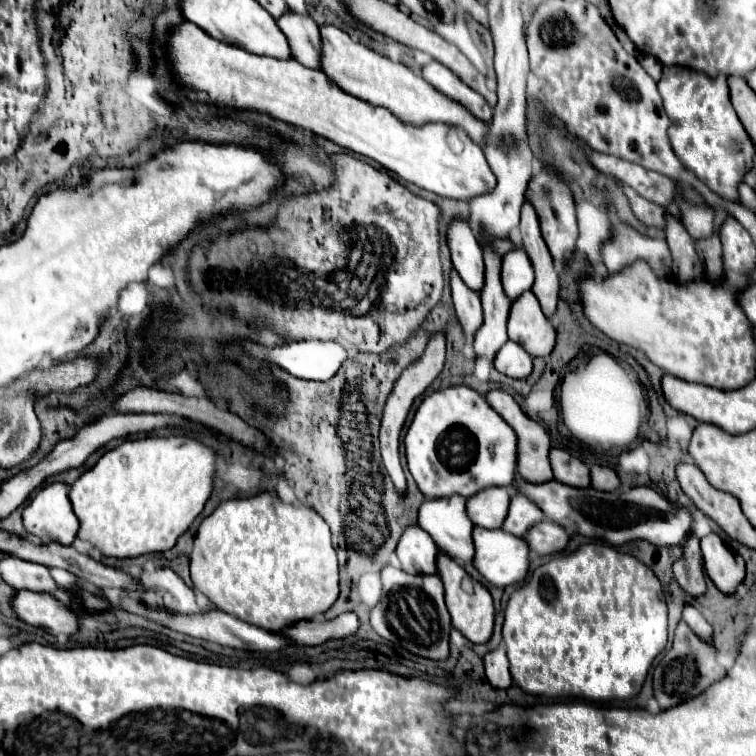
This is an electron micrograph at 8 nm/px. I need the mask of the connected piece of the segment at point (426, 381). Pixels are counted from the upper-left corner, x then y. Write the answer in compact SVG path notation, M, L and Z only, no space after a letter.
M433 333L433 337L429 337L425 353L413 361L413 365L409 365L409 369L405 369L405 373L401 373L401 379L395 381L393 391L389 393L385 407L383 407L383 419L381 419L381 429L379 429L379 441L381 441L381 455L383 455L383 463L387 473L391 475L395 487L399 493L405 491L405 475L403 469L399 465L399 435L403 429L403 423L407 419L407 413L415 401L415 397L419 397L429 385L431 381L441 373L443 369L443 361L445 361L445 333Z

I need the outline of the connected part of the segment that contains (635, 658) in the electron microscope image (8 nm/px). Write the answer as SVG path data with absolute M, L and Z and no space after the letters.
M585 543L569 555L559 555L559 557L539 565L531 573L529 581L511 593L511 597L507 601L507 609L505 609L503 641L507 647L507 659L509 659L509 669L511 669L513 681L523 691L527 691L531 695L545 695L545 697L555 697L555 699L559 699L559 697L581 697L587 701L631 699L641 691L653 659L667 645L667 603L665 603L665 593L663 593L661 581L657 581L657 575L653 571L649 571L649 567L645 563L641 563L637 557L633 557L629 553L621 553L621 551L617 551L605 543Z

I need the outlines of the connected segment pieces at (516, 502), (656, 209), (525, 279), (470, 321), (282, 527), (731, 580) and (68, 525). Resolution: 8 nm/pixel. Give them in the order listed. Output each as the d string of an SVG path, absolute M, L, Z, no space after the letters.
M519 493L513 495L509 513L503 521L503 529L507 533L513 533L515 537L523 537L527 533L527 529L531 525L535 525L537 521L543 521L541 509L535 503L531 503L525 495L519 495Z
M625 185L625 193L629 197L629 203L631 203L631 209L633 213L645 223L645 225L655 225L663 231L665 227L665 219L663 219L663 207L657 205L657 203L651 203L647 199L643 199L641 195L637 195L629 185Z
M521 247L509 251L501 263L501 283L509 301L515 301L521 293L533 287L533 267Z
M451 267L449 273L449 283L451 283L451 293L453 293L453 303L455 303L455 313L457 319L465 331L467 341L473 341L475 331L483 323L483 311L481 311L481 293L473 293L461 277L457 277L457 271Z
M263 491L263 493L257 493L255 497L247 497L247 499L227 499L223 503L217 505L217 509L205 517L197 529L197 535L195 535L195 541L193 541L193 551L189 555L189 567L191 567L191 581L193 581L193 587L197 591L201 591L203 595L207 595L209 601L213 601L213 605L245 623L251 623L251 625L259 625L267 631L279 631L283 627L287 627L291 621L297 621L297 619L311 619L319 613L325 613L337 599L339 595L339 573L337 573L337 555L335 555L335 549L331 545L331 531L329 531L329 525L325 523L325 519L315 511L315 509L309 509L301 503L285 503L277 497L277 493L273 491Z
M709 533L701 539L701 551L705 559L705 571L711 581L723 593L733 593L745 577L745 561L733 551L717 533Z
M57 481L37 489L23 511L23 523L35 541L43 541L45 535L51 535L53 541L71 545L79 523L69 503L69 485Z

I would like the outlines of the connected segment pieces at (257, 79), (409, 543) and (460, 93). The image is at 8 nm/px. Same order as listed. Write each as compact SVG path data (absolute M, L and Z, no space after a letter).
M183 23L173 31L169 57L177 73L175 79L189 91L207 91L211 103L271 113L285 123L309 129L345 149L371 157L401 179L435 195L471 201L493 191L493 185L497 185L483 149L463 129L445 123L427 123L423 127L405 125L389 109L341 93L325 73L305 69L295 59L279 61L247 53L205 35L193 23Z
M409 525L397 543L397 557L407 573L437 573L437 545L419 525Z
M431 61L427 65L423 65L421 75L425 77L425 81L429 81L437 91L441 91L447 97L453 97L455 101L459 101L461 105L465 105L475 117L483 119L483 121L491 121L491 109L485 103L485 99L481 95L477 95L471 87L467 87L455 73L451 73L451 69L447 69L445 65Z

